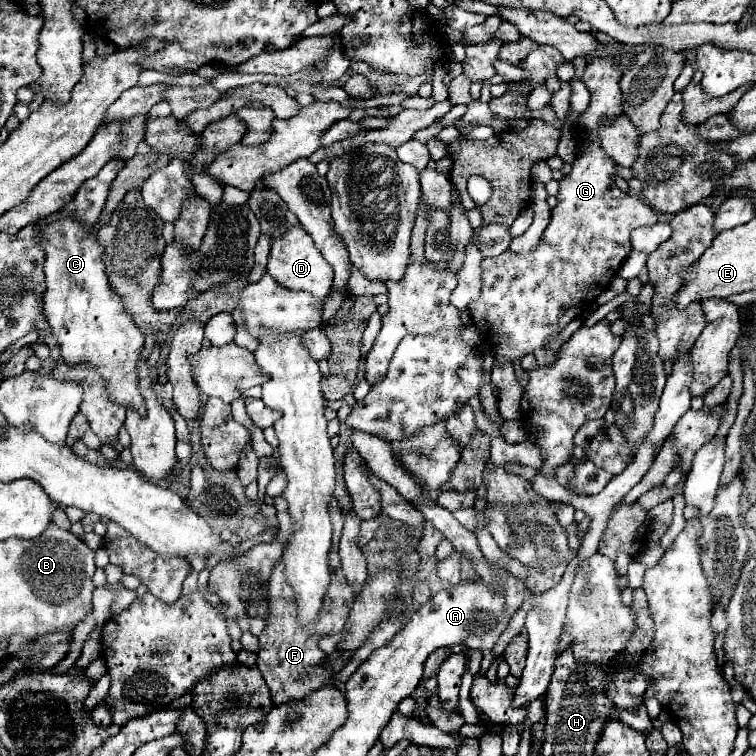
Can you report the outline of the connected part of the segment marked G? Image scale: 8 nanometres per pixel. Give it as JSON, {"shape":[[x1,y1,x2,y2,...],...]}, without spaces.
{"shape":[[594,58,582,76,582,82,588,86,592,98,590,106,584,114,574,116,568,114,568,120,574,128,584,130,592,144,586,152,578,152,572,172,560,180,560,192,556,196,558,204,552,210,550,224,544,230,544,236,540,238,540,244,536,246,536,252,532,256,508,256,508,250,496,258,484,258,482,260,482,292,480,298,468,306,472,322,476,324,482,340,492,348,494,356,498,360,520,360,526,354,532,354,534,350,546,348,550,340,554,340,568,322,578,318,582,312,586,312,596,298,608,288,610,280,618,276,622,262,630,254,630,234,632,230,640,226,652,226,658,222,656,212,642,202,640,198,634,198,626,192,622,192,614,182,612,176,616,174,614,160,608,158,608,154,602,150,598,140,598,128,604,120,612,120,618,114,622,114,622,92,620,92,620,68,616,62,606,58]]}

